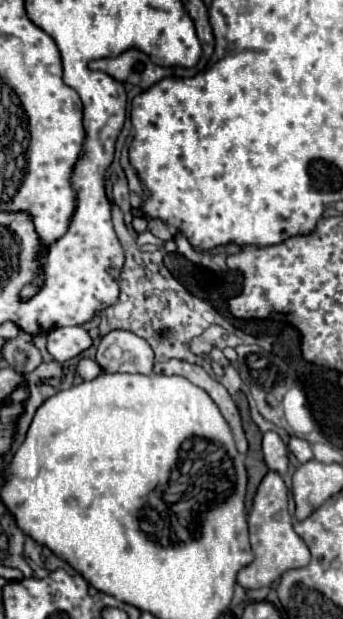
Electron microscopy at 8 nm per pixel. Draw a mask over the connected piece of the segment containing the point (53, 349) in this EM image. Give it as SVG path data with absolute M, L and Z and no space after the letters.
M80 326L54 328L48 332L48 352L56 362L66 362L92 346L92 338Z

